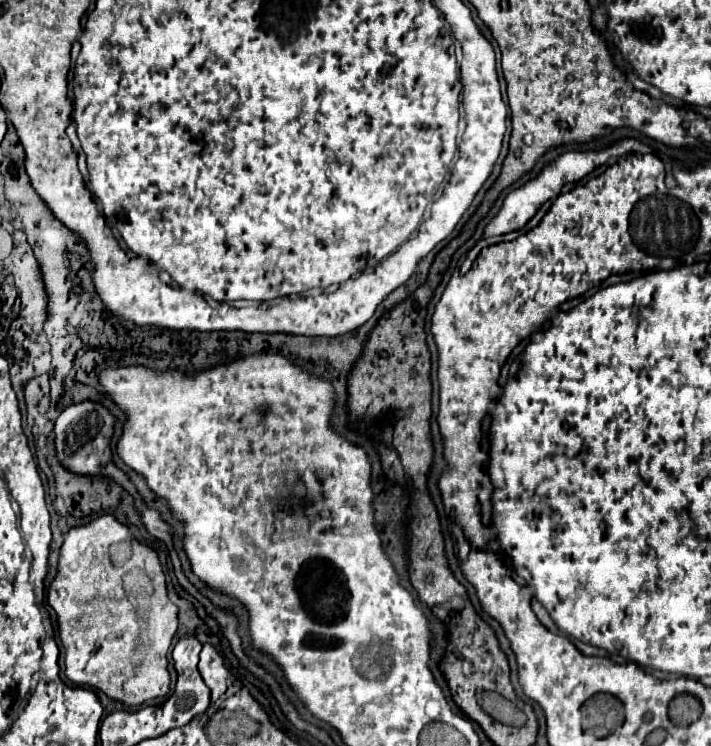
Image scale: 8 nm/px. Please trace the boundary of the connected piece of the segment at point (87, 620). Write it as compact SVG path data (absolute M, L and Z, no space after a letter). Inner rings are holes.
M102 515L88 525L74 527L64 539L58 575L48 589L48 603L58 615L60 639L66 647L66 677L70 681L84 687L90 685L106 693L110 699L122 701L126 705L142 705L150 699L164 697L170 691L166 653L178 629L178 607L168 599L166 577L160 567L158 555L150 547L142 547L130 535L126 525L118 523L112 515ZM144 635L150 643L148 653L140 665L132 665L130 657L138 645L138 639L142 639Z

